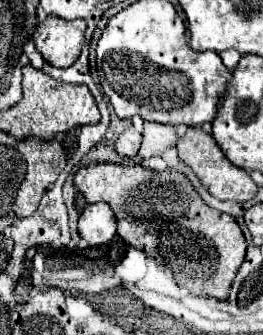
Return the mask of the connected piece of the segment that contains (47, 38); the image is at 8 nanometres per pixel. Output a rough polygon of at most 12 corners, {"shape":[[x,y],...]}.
{"shape":[[47,16],[33,42],[41,56],[71,66],[85,42],[85,20]]}

